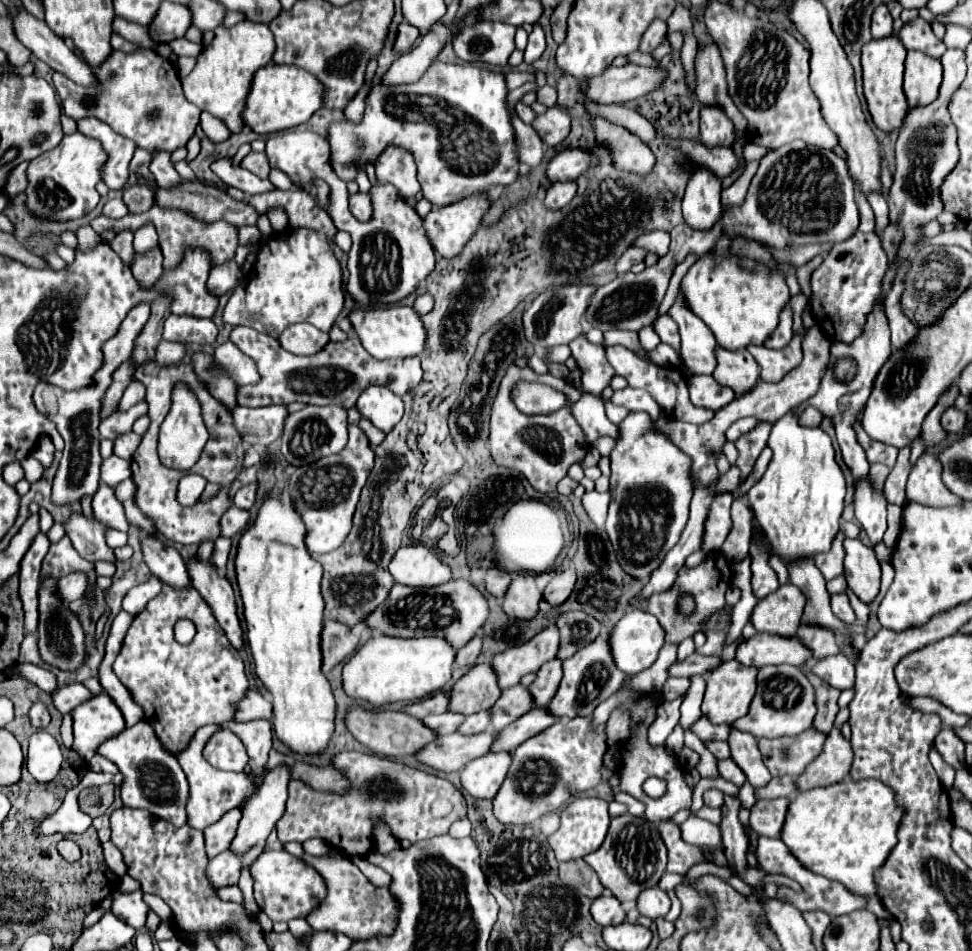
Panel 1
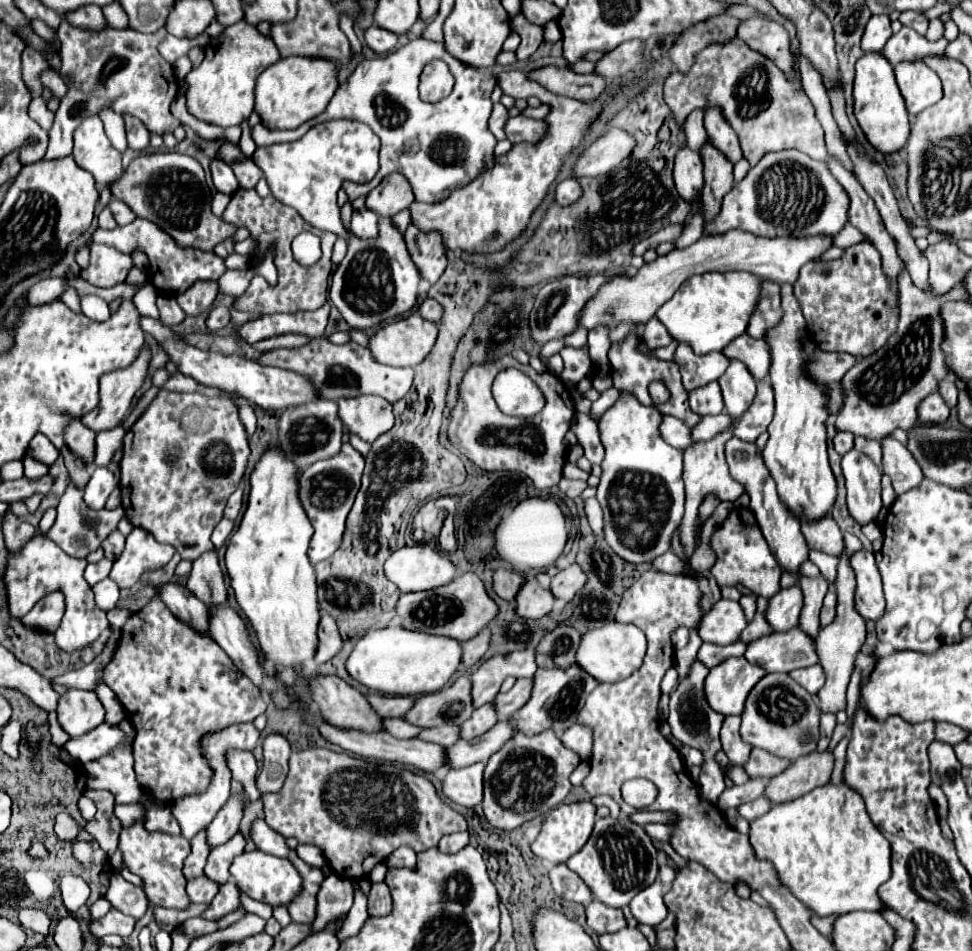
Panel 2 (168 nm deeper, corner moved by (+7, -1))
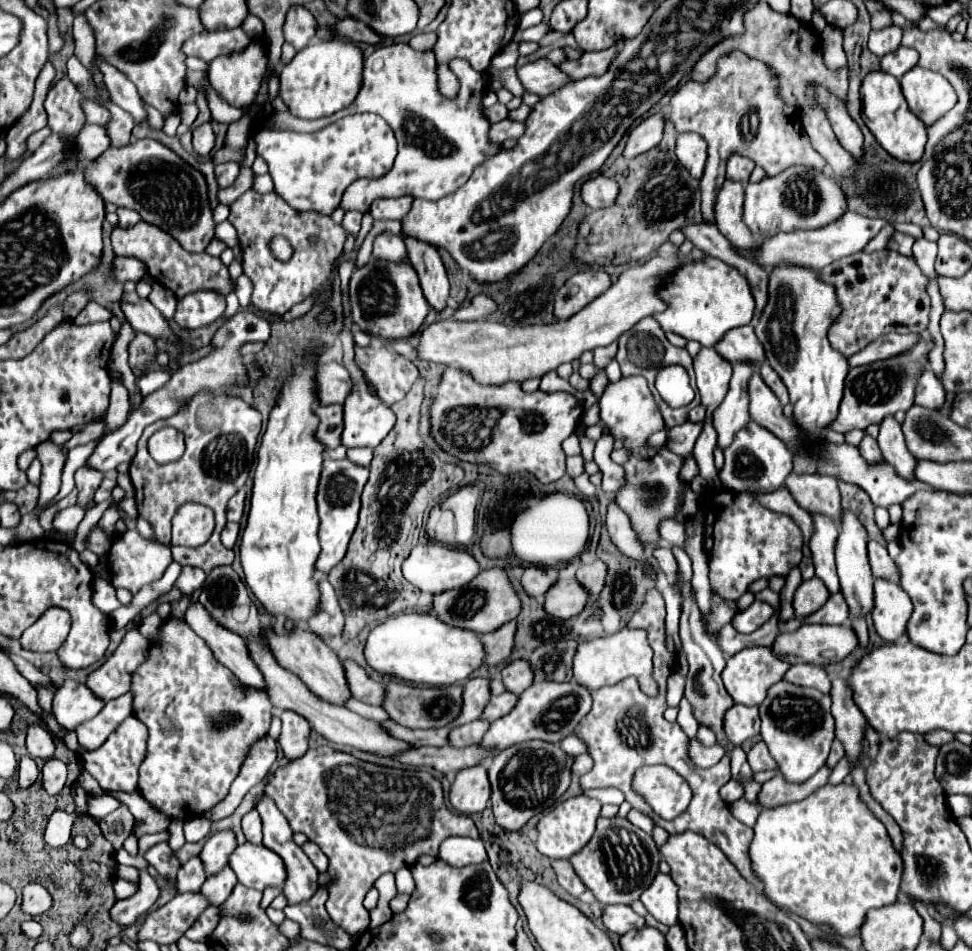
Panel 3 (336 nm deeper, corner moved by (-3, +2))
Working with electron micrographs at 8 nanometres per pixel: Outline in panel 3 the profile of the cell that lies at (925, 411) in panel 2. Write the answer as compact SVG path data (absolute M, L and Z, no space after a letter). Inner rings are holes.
M924 369L916 385L914 403L928 409L940 409L944 405L944 397L946 397L946 391L940 379L934 375L932 369Z

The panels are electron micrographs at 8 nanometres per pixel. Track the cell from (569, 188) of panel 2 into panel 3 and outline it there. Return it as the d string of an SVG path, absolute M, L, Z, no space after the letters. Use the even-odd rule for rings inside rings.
M598 175L588 179L582 185L582 199L590 209L604 209L604 207L612 207L616 203L618 197L618 183L610 177Z

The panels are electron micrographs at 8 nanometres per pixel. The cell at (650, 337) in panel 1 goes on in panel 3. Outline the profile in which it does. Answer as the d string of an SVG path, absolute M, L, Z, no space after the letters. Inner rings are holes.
M614 341L606 347L597 347L593 351L593 363L598 369L605 367L615 358L618 350L618 342Z

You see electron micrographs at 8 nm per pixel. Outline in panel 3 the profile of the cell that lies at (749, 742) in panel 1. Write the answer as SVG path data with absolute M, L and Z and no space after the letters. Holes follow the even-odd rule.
M732 705L724 713L724 733L734 745L742 745L748 737L760 733L760 715L758 707Z

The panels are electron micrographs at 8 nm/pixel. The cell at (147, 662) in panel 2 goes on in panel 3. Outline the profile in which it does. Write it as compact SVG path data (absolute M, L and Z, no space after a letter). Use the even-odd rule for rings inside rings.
M168 619L160 631L160 639L156 645L150 647L150 657L144 665L138 667L138 671L132 675L132 691L134 691L134 715L148 727L150 731L150 737L148 737L148 751L146 751L146 759L142 761L140 765L140 779L138 779L138 787L140 787L140 793L142 797L158 811L162 811L168 819L182 819L182 821L188 821L188 819L194 819L194 817L200 817L204 815L206 811L210 811L214 805L218 805L226 795L228 795L228 789L232 785L232 781L236 779L236 775L240 773L240 767L244 763L244 759L248 757L248 751L250 747L260 741L262 737L268 735L268 729L270 729L270 721L272 721L272 705L270 705L270 699L264 691L244 691L244 687L240 687L240 683L236 683L236 679L232 679L232 671L228 671L222 663L216 661L216 657L212 655L210 647L204 643L202 637L198 637L190 627L188 623L184 621L178 621L178 619Z

